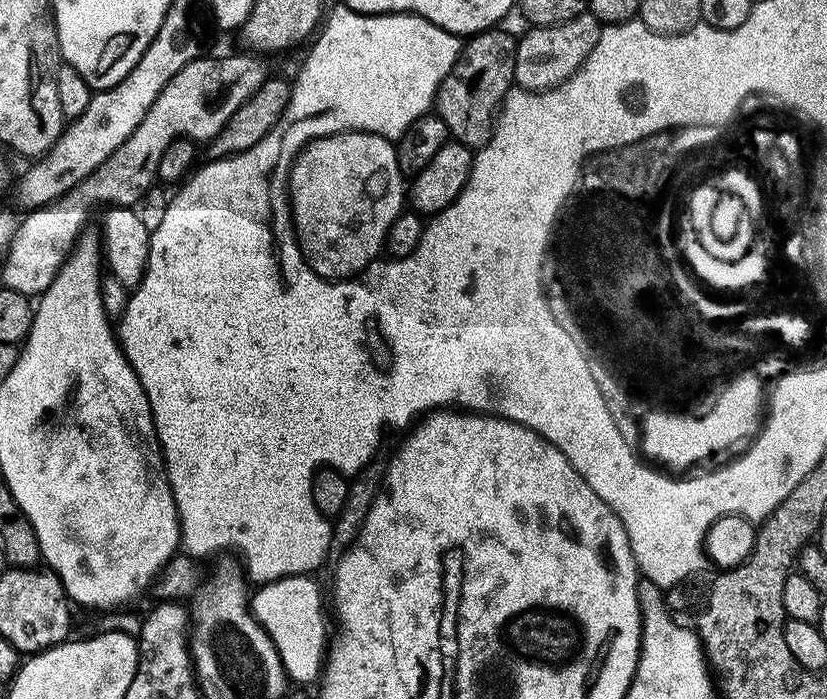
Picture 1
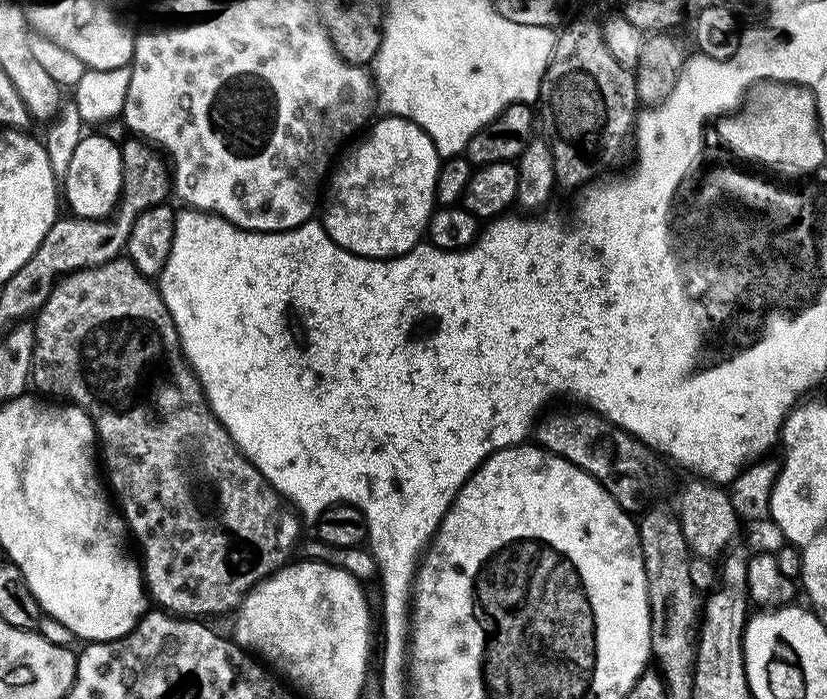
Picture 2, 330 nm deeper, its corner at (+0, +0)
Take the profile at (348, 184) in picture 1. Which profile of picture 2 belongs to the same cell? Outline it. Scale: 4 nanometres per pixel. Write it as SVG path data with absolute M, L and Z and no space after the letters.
M391 115L382 119L367 129L369 132L365 140L357 139L357 144L339 157L327 177L326 191L322 196L322 223L328 237L338 246L359 256L368 256L371 260L390 260L393 256L401 256L425 239L428 223L432 221L432 213L437 207L436 183L442 163L434 141L414 122Z

